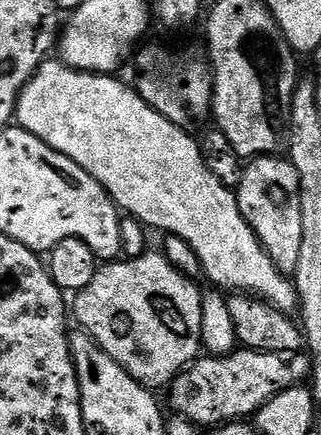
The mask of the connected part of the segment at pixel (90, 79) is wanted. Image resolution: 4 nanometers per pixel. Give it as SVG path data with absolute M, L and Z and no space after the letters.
M47 59L45 64L39 66L37 74L26 83L24 90L20 94L16 113L17 127L22 128L26 132L31 132L36 138L40 138L48 146L52 146L52 150L72 158L72 162L76 162L76 166L83 168L110 195L110 199L118 205L125 215L134 216L140 223L145 224L147 229L154 230L154 228L159 228L162 234L179 236L180 239L186 240L188 246L192 246L192 250L200 258L205 279L210 279L214 283L211 285L215 289L227 290L226 288L234 288L230 290L245 290L249 295L257 296L259 300L267 300L268 303L276 306L282 312L287 314L293 313L299 307L298 295L294 289L293 279L287 273L281 272L272 262L272 258L268 258L268 254L264 250L264 246L256 238L252 226L248 226L248 222L240 214L237 195L231 189L229 192L226 189L225 182L206 165L206 160L202 157L201 146L190 137L191 133L187 129L174 124L168 118L164 118L164 114L152 110L152 106L148 106L148 102L144 102L142 95L131 85L129 88L128 85L121 84L120 81L114 79L118 78L110 74L77 72L75 68L69 68L68 65L63 64L61 59Z

